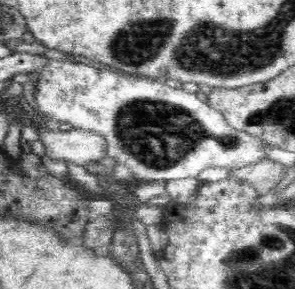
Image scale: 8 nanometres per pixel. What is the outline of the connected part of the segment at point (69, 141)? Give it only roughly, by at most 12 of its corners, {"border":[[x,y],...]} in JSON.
{"border":[[75,128],[39,135],[49,159],[106,161],[99,133]]}

